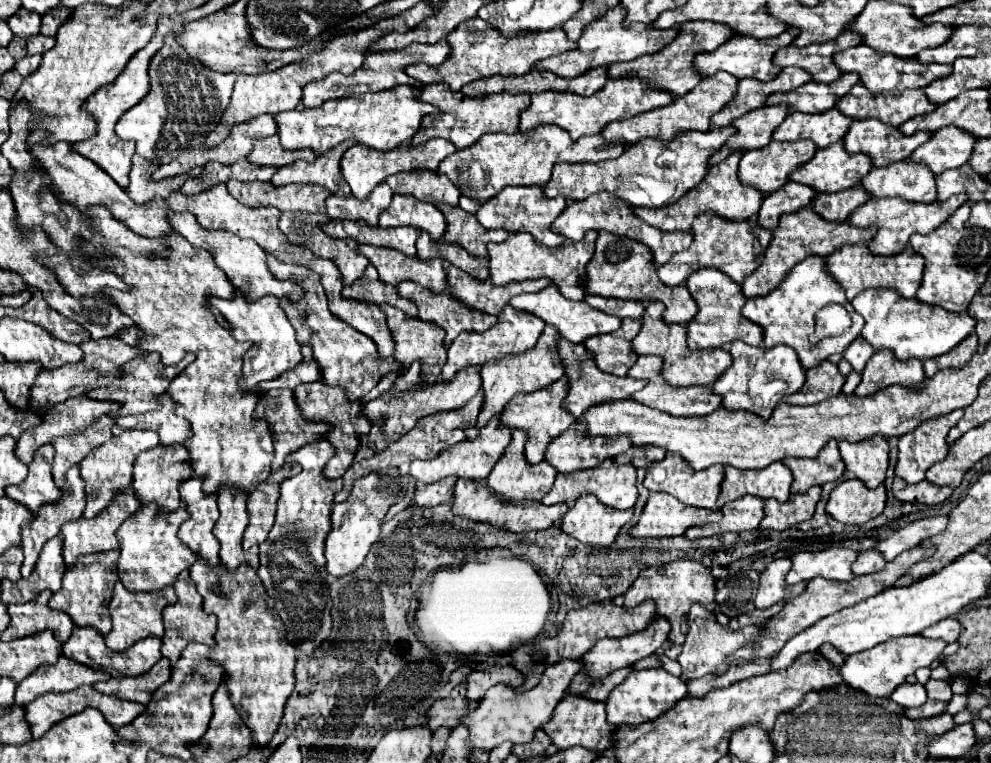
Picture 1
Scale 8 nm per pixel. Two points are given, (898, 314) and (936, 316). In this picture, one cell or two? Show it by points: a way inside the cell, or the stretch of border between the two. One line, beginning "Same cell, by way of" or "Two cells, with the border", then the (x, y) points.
Same cell, by way of (913, 326)

